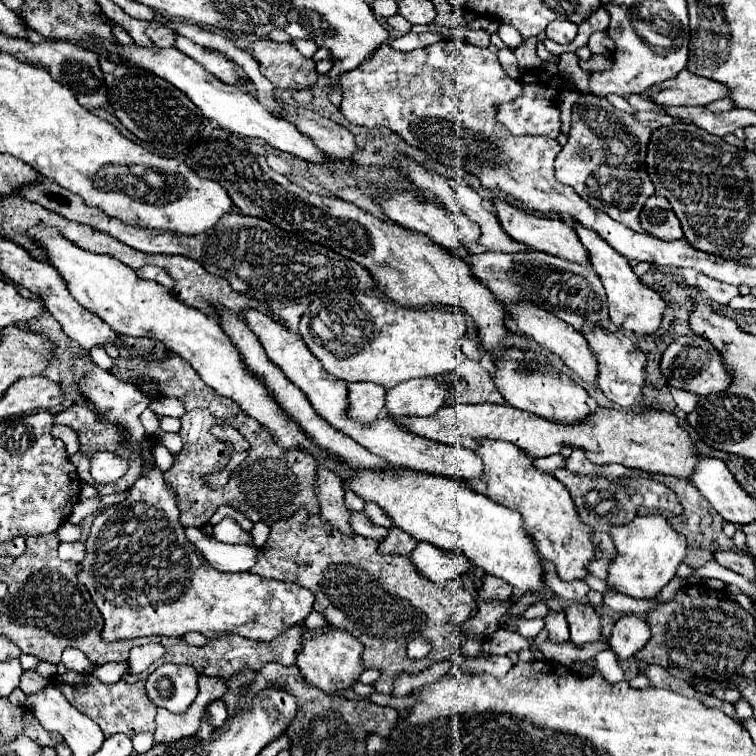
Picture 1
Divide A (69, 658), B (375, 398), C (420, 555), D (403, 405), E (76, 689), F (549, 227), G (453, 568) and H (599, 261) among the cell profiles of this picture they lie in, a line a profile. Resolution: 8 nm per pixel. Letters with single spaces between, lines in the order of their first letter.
A
B
C G
D
E
F
H

